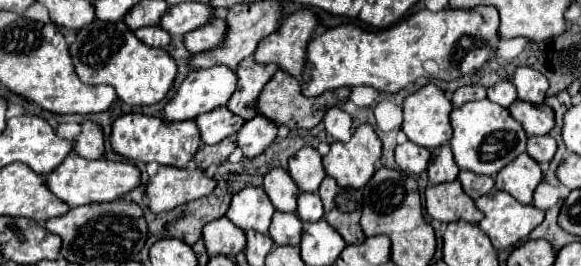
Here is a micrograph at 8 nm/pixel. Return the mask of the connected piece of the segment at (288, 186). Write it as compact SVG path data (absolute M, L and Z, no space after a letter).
M275 168L269 174L265 174L263 188L271 200L271 204L281 212L295 212L297 210L297 196L299 188L291 180L289 172L283 168Z

